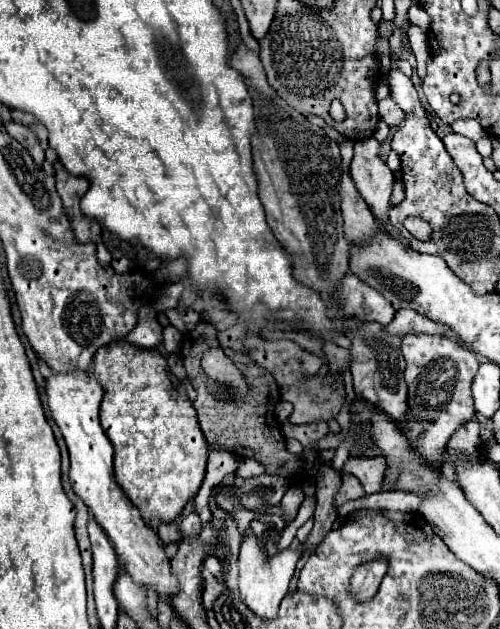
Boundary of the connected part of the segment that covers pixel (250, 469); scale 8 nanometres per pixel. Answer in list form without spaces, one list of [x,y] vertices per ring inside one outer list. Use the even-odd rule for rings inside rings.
[[[243,458],[243,460],[239,462],[239,468],[237,468],[235,472],[241,474],[243,478],[253,478],[253,476],[257,476],[257,474],[263,474],[265,470],[263,470],[263,466],[261,466],[259,462],[255,462],[255,460],[251,460],[251,458],[249,458],[249,460]]]

